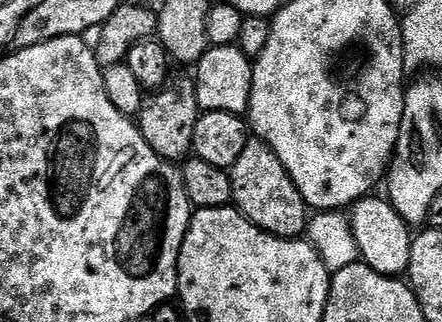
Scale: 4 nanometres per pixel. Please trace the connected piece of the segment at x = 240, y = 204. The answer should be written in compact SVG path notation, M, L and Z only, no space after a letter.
M247 141L244 152L240 152L240 160L236 160L236 164L230 167L228 173L233 205L252 225L278 238L291 240L301 239L307 233L306 201L300 196L296 184L288 176L284 164L280 164L280 160L265 142Z

